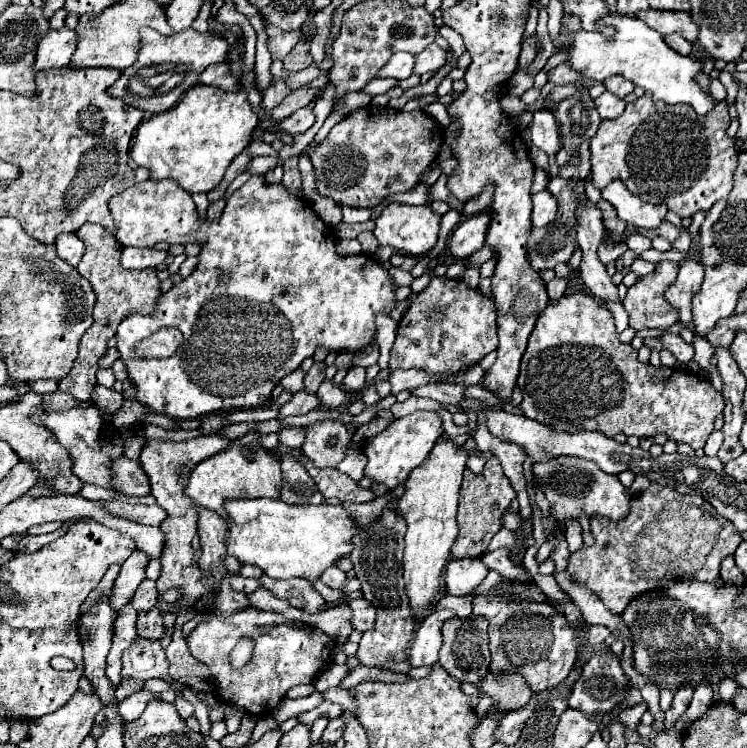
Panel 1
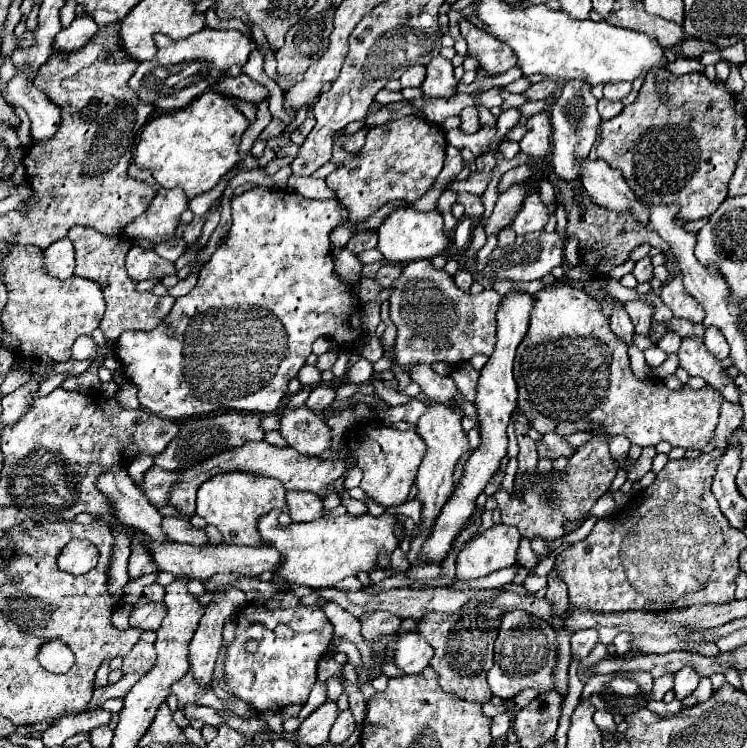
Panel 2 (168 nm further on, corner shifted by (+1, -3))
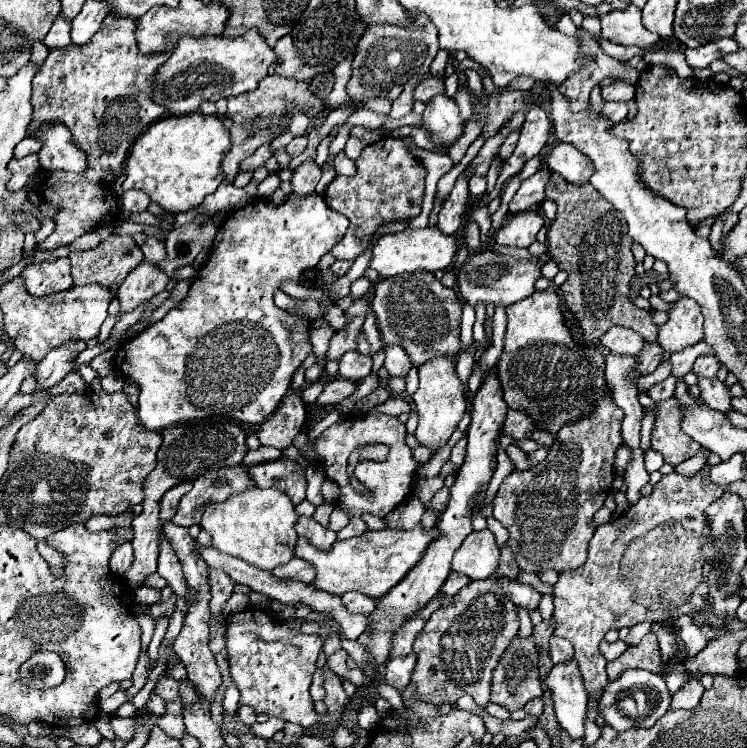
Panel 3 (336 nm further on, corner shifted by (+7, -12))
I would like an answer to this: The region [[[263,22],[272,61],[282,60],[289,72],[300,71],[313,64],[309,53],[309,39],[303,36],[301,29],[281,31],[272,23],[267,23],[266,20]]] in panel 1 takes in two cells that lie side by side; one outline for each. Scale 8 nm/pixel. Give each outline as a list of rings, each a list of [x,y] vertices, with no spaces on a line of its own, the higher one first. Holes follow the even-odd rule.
[[[264,22],[264,29],[267,34],[267,48],[270,51],[272,61],[282,60],[293,51],[293,48],[298,45],[303,37],[301,29],[294,31],[281,31],[280,28],[275,27],[272,23]]]
[[[301,37],[300,42],[293,48],[293,51],[284,58],[285,69],[289,72],[300,71],[310,64],[313,64],[309,53],[309,39]]]

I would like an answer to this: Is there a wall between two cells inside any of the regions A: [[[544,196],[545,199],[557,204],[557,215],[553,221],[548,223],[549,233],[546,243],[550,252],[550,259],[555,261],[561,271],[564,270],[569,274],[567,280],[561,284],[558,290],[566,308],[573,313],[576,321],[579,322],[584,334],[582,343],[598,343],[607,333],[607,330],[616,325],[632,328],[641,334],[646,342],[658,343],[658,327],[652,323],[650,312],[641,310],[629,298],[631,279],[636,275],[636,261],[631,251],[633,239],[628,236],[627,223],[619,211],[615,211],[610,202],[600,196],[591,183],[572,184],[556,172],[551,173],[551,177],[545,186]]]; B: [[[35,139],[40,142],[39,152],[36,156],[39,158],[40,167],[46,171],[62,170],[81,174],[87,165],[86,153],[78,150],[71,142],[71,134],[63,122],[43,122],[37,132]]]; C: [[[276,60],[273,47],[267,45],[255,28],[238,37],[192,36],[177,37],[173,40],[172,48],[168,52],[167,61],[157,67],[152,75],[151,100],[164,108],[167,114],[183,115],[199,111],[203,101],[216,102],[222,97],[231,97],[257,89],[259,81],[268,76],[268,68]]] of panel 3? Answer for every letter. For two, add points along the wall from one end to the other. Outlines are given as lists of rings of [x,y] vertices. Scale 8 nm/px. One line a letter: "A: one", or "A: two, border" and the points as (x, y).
A: one
B: one
C: one

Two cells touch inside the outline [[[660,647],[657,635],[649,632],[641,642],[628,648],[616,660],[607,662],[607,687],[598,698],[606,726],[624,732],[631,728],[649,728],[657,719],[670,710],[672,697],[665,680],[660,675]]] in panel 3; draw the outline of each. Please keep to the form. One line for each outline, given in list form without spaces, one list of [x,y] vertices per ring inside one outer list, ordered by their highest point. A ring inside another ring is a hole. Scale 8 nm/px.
[[[651,631],[638,644],[628,646],[616,660],[607,662],[608,680],[613,681],[620,673],[630,669],[660,673],[660,659],[659,641],[657,635]]]
[[[630,669],[608,682],[607,687],[600,693],[598,707],[606,726],[624,732],[631,728],[649,728],[670,710],[671,700],[666,682],[660,673]]]

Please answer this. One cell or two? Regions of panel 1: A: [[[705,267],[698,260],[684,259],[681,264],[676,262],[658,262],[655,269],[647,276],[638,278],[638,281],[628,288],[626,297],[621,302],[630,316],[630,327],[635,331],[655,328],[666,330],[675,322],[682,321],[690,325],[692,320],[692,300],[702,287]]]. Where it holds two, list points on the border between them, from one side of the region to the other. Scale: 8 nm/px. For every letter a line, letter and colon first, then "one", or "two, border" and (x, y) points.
A: two, border (680, 264), (675, 280), (664, 293), (665, 297), (678, 310), (680, 320)

